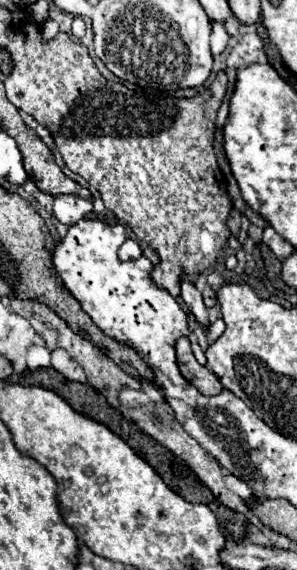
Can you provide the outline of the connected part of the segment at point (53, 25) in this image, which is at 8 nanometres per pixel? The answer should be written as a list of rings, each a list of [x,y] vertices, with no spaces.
[[[48,19],[48,21],[40,23],[40,35],[44,37],[44,41],[54,39],[56,33],[58,33],[58,23],[56,23],[56,21],[50,21],[50,19]]]

